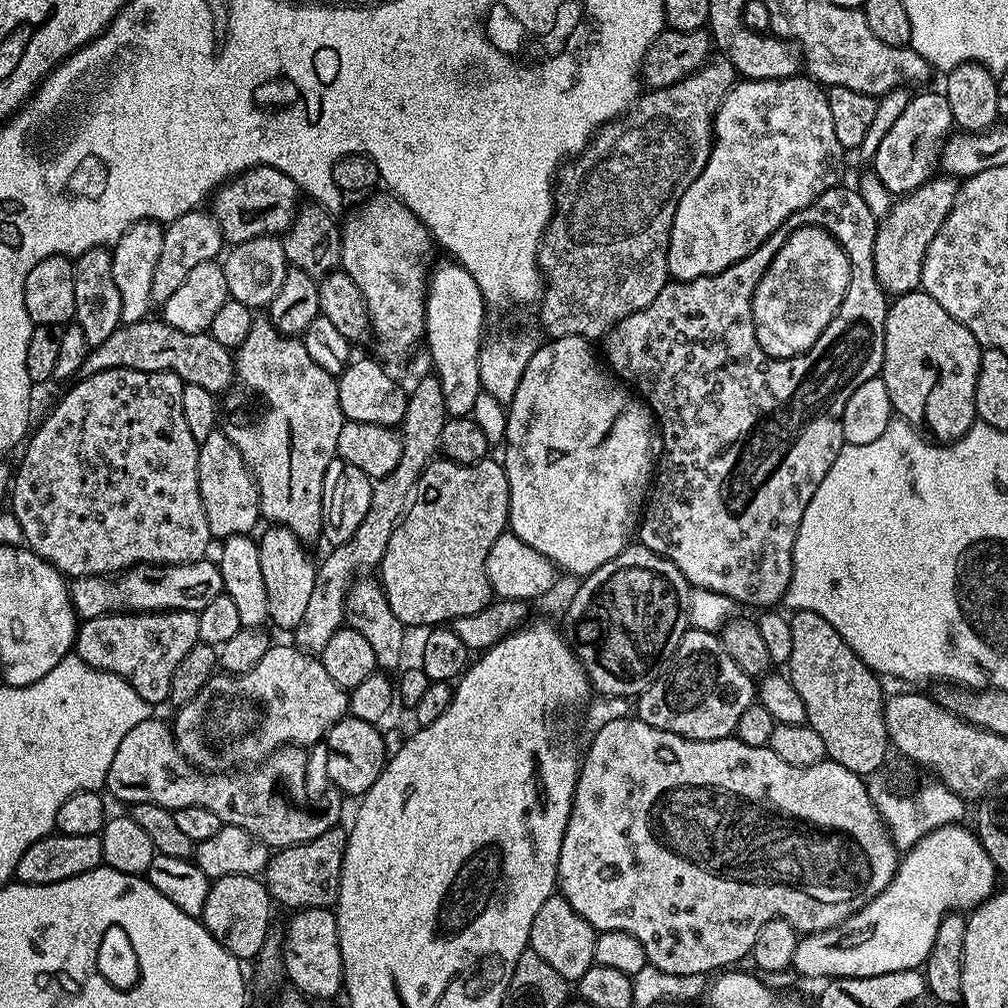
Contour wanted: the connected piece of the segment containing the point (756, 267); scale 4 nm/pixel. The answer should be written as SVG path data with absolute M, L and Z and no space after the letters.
M837 186L834 188L828 188L818 199L814 202L810 202L810 206L806 206L802 210L798 210L794 214L790 214L790 218L786 218L783 228L774 230L774 234L770 234L770 238L766 238L766 242L762 242L762 246L758 246L758 250L754 250L750 254L746 254L746 258L742 258L738 262L734 262L734 266L730 266L726 270L722 270L718 274L713 276L703 276L702 278L694 278L693 280L672 280L671 282L664 285L664 288L658 294L658 298L654 298L654 302L650 302L650 306L646 306L642 310L638 310L634 314L630 314L626 318L622 318L622 322L618 322L612 329L608 331L608 335L603 337L602 345L604 344L604 352L602 348L602 356L606 361L607 367L611 369L613 373L623 383L631 386L638 393L641 400L648 405L652 410L653 416L656 418L657 425L660 430L662 437L662 452L658 467L654 472L654 479L650 485L650 495L646 500L646 507L642 513L642 519L638 525L638 540L639 543L643 544L645 548L654 550L654 554L658 554L662 558L666 558L670 562L674 562L674 566L678 566L678 570L682 570L682 574L687 578L688 583L692 585L693 589L703 590L706 592L715 592L717 597L724 598L729 596L732 600L737 600L740 604L749 604L750 607L756 608L755 610L768 610L773 606L779 605L784 599L786 590L790 586L790 578L792 577L792 551L794 550L794 542L798 538L798 526L802 522L802 514L806 514L806 506L810 506L810 498L814 498L814 490L818 490L818 486L822 486L822 478L826 478L826 470L830 470L830 466L834 466L834 458L838 458L838 454L844 449L844 435L842 434L842 410L846 410L846 402L850 402L850 394L854 394L854 390L858 390L858 386L862 386L862 382L870 382L871 380L877 379L880 375L880 368L884 365L884 327L886 326L886 314L888 313L888 306L890 303L889 297L885 295L883 291L875 290L876 292L856 292L856 290L849 290L845 297L842 298L840 309L837 310L835 318L826 326L825 330L822 331L820 337L814 342L813 346L805 355L796 357L790 357L788 360L775 360L774 357L768 357L762 350L762 346L759 345L758 338L755 336L755 320L752 317L752 299L754 298L755 288L759 284L759 280L764 274L766 274L767 267L770 266L770 262L773 262L774 256L778 254L778 250L782 249L783 243L786 242L789 233L795 231L796 228L800 227L820 227L824 228L825 231L829 232L840 244L842 250L845 251L846 258L849 259L850 264L850 284L852 286L858 286L858 284L864 284L875 281L876 275L874 274L874 238L876 237L876 225L878 218L871 212L870 206L866 206L866 201L862 199L862 194L855 187L843 188L843 186Z

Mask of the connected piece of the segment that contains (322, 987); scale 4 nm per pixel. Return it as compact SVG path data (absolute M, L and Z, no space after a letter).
M301 908L289 916L292 917L288 920L288 929L282 935L287 983L301 996L313 1001L328 1000L331 996L341 995L344 971L335 911L332 908Z

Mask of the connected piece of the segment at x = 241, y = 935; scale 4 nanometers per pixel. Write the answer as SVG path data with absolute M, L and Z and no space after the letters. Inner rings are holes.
M227 876L209 883L202 923L204 929L222 947L230 950L230 954L234 954L241 962L252 962L260 955L262 946L270 938L268 927L272 924L272 908L274 909L274 901L272 895L268 893L268 885L264 883L263 879L255 876Z

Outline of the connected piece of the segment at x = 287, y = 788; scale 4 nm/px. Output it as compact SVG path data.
M156 719L138 722L122 738L104 783L109 797L121 800L125 806L157 804L173 810L182 806L206 806L206 810L218 814L221 825L238 826L272 850L305 844L341 823L339 791L328 790L325 796L317 798L316 804L308 801L308 756L303 747L278 748L247 770L232 770L227 774L201 772L178 750L171 723L163 724Z

